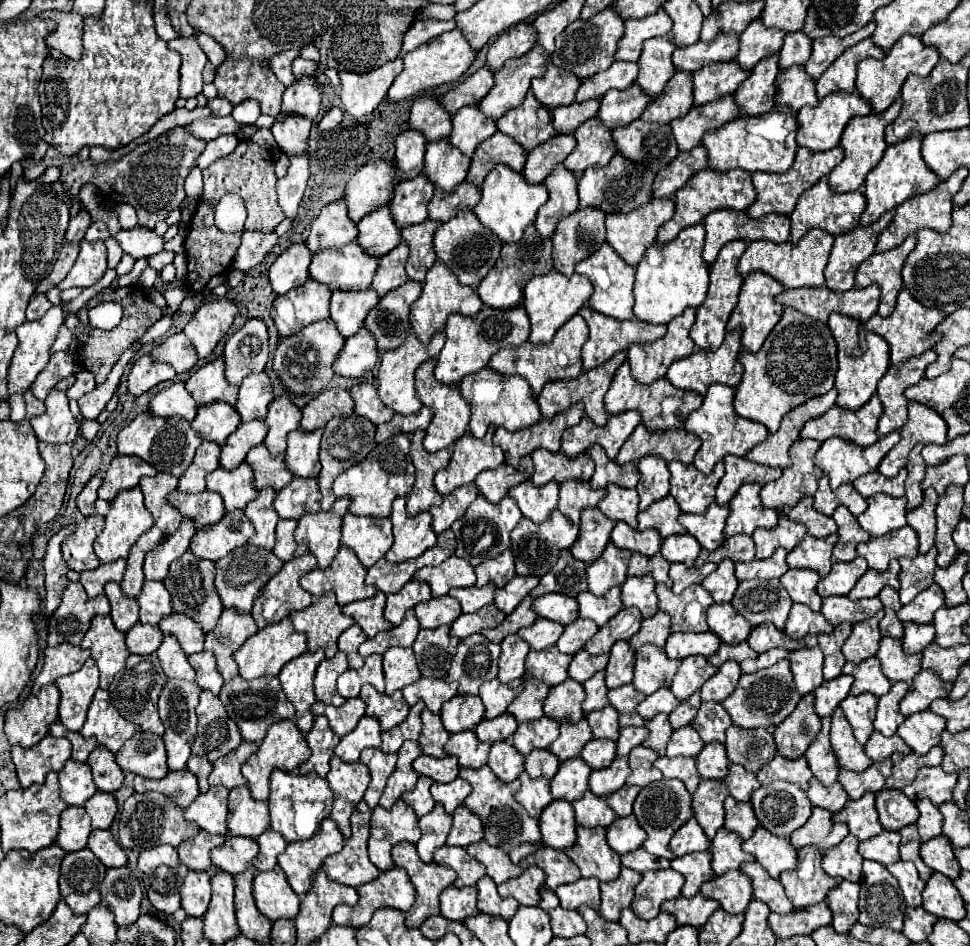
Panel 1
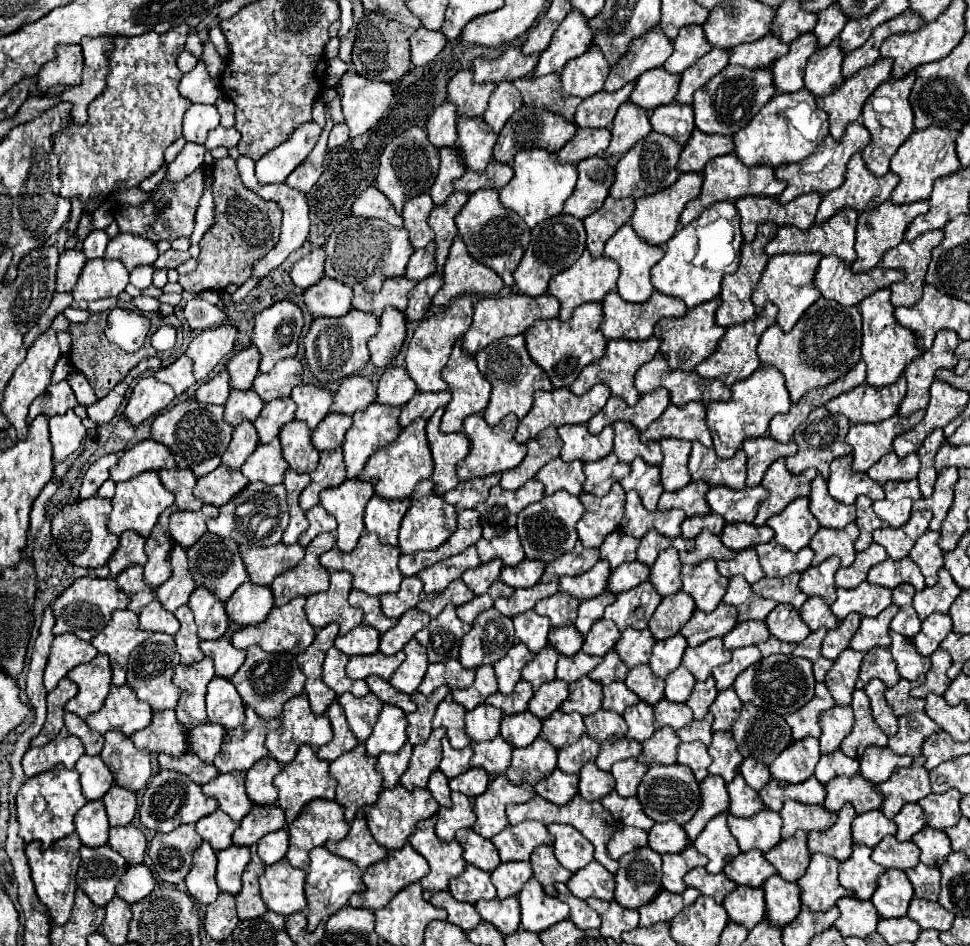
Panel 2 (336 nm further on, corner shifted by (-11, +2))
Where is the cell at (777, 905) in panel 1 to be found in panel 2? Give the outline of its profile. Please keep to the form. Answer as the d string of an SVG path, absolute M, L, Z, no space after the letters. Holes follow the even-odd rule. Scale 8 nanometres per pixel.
M795 832L791 838L781 840L773 850L769 850L765 858L775 866L783 880L797 882L805 874L811 860L807 850L807 834Z

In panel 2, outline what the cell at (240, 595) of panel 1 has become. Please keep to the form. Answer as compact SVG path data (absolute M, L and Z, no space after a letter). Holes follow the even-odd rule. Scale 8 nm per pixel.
M281 542L275 546L267 546L267 548L239 546L239 552L247 568L249 580L259 586L269 586L275 576L297 566L297 562L305 554L305 550L299 544L285 546Z

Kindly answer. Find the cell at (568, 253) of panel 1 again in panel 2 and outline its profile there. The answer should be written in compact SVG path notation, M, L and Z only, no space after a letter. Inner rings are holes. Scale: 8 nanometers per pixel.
M607 196L605 204L589 214L587 218L583 218L585 224L585 232L587 232L587 250L591 252L593 258L599 258L603 254L603 246L605 242L623 226L629 222L631 214L635 208L635 200L633 198L621 198L615 200L611 196Z

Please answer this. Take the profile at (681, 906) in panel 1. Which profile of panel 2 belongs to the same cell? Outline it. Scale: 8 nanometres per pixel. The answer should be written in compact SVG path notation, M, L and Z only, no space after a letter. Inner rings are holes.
M693 868L693 870L689 870L689 872L685 874L683 882L685 882L687 886L697 888L703 896L713 898L717 904L721 904L723 898L725 898L729 892L735 890L735 884L733 884L723 872L719 872L719 874L707 874L705 868Z

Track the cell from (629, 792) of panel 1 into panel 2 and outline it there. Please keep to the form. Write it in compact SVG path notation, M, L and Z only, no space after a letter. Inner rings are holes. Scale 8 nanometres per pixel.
M629 758L629 760L621 760L617 764L613 764L611 768L611 774L615 778L615 790L623 796L623 798L629 798L629 796L637 796L637 788L645 776L645 770L647 766L637 762L635 758Z

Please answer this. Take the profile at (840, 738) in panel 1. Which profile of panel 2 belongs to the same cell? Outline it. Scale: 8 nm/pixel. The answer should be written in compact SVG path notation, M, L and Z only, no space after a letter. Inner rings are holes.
M863 690L853 692L853 702L851 708L855 712L855 724L849 736L841 742L841 752L851 758L861 758L861 752L865 752L867 746L887 746L887 736L877 728L877 724L871 718L871 708L869 708L869 698L865 696Z

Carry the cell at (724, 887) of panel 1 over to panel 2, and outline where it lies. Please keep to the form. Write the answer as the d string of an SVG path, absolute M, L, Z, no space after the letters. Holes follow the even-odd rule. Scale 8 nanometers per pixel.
M757 850L739 854L737 858L733 858L725 868L723 868L725 876L729 880L733 880L739 886L749 886L749 888L761 888L763 882L767 878L771 878L775 874L773 864L769 864L765 860L765 856Z

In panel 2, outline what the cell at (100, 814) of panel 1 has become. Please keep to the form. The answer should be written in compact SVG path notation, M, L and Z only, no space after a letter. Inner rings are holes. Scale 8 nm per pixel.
M111 786L103 796L103 804L107 808L109 824L129 824L137 810L137 796L121 786Z

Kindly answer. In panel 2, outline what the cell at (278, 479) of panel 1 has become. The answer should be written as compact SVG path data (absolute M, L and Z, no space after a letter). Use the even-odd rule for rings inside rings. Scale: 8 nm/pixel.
M289 422L279 432L283 458L295 472L309 474L319 462L319 452L311 444L311 432L305 422Z

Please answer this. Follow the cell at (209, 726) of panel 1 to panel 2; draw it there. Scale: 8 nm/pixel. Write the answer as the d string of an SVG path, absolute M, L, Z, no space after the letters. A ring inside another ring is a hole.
M213 678L207 686L207 716L211 724L221 724L225 730L245 722L245 708L235 686L227 678Z

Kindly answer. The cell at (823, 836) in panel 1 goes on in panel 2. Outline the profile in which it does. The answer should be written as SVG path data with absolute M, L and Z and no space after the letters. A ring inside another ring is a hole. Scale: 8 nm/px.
M859 774L847 778L837 776L827 786L827 798L825 798L825 810L827 812L839 812L847 802L855 808L857 814L877 810L881 806L881 796L877 794L875 786L865 782Z

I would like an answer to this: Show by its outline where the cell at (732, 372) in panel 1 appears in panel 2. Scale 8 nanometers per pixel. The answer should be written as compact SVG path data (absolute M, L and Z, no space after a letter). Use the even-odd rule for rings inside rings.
M767 304L761 314L757 314L755 320L745 322L745 324L737 324L737 326L729 326L725 336L719 340L717 350L707 356L701 364L697 364L697 374L701 378L713 378L713 380L721 380L725 386L733 386L735 382L741 382L745 378L749 378L757 368L759 368L759 358L755 354L755 348L759 344L761 334L775 324L775 316L777 316L777 308L773 304Z

